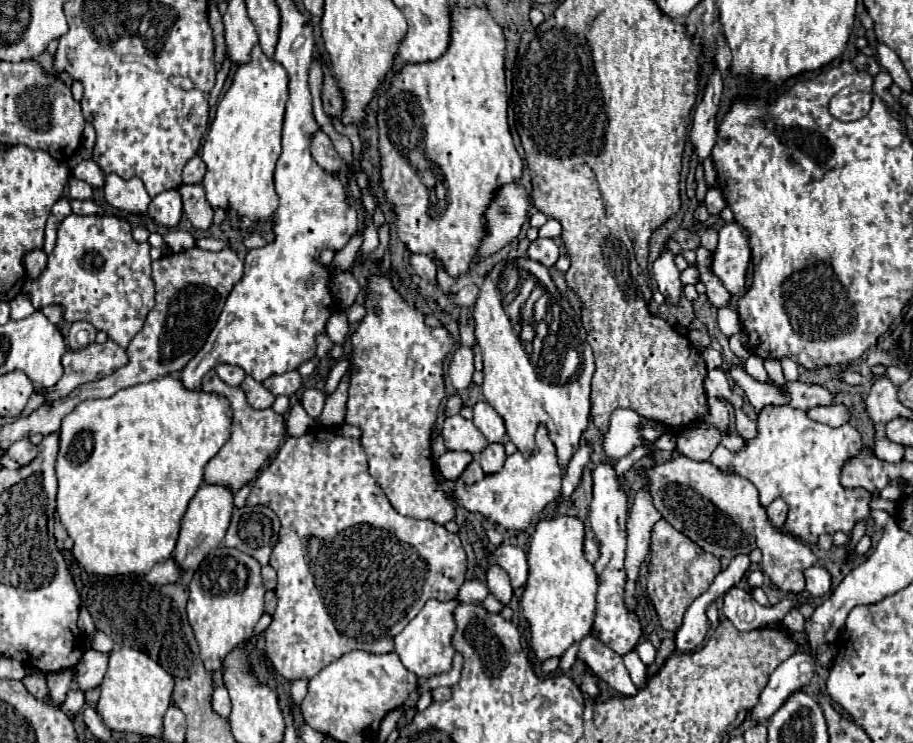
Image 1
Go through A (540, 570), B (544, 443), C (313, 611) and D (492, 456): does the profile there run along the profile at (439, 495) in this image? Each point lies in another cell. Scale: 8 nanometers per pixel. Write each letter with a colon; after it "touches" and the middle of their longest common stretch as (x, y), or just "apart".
A: apart
B: touches (451, 495)
C: touches (386, 494)
D: apart

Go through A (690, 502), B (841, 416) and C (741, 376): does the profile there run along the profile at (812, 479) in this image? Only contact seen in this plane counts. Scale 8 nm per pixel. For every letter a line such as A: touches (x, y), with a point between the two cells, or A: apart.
A: touches (742, 477)
B: touches (825, 423)
C: touches (771, 404)

